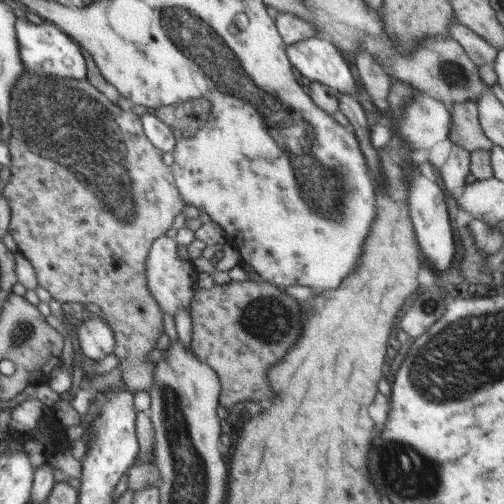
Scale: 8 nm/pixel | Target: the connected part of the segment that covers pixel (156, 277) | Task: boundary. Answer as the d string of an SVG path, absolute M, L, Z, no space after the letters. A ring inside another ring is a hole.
M161 236L154 241L154 246L151 247L148 258L147 280L149 289L164 312L170 313L174 318L177 310L189 306L195 289L192 285L198 284L196 276L198 274L195 269L192 269L191 261L185 262L180 258L175 239Z

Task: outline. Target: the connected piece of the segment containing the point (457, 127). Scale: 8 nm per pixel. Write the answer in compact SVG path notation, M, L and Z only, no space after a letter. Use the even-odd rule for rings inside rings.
M464 101L453 105L450 112L452 124L448 137L452 144L462 147L470 154L476 151L490 153L494 144L481 127L477 104L474 101Z

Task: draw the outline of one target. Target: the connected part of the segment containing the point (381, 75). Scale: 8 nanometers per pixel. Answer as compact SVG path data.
M364 49L355 54L355 60L360 80L363 81L372 102L377 104L379 100L386 101L391 77L386 74L384 68L380 68L374 56Z

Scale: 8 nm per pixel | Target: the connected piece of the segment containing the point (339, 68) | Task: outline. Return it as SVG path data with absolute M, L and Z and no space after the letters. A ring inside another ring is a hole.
M316 36L287 45L286 56L303 77L339 93L356 92L356 80L347 68L341 50L328 38Z

